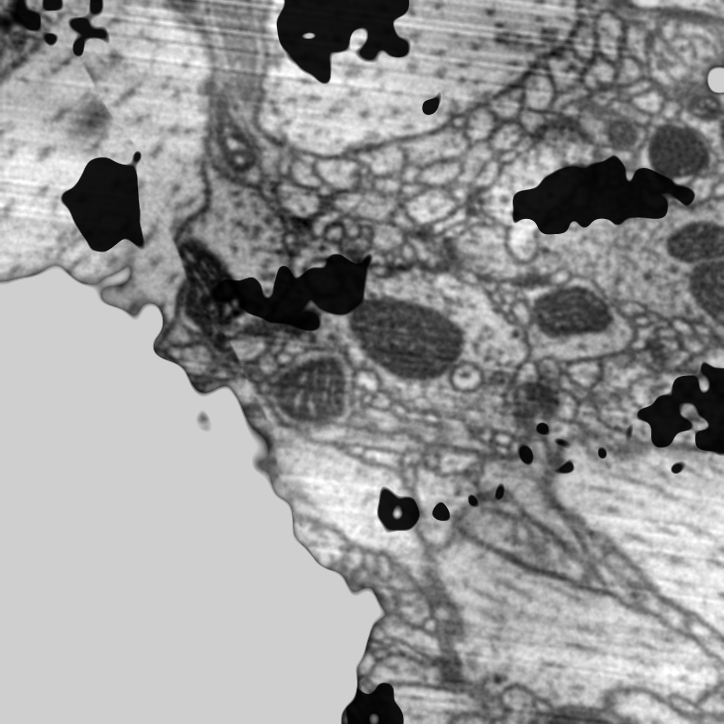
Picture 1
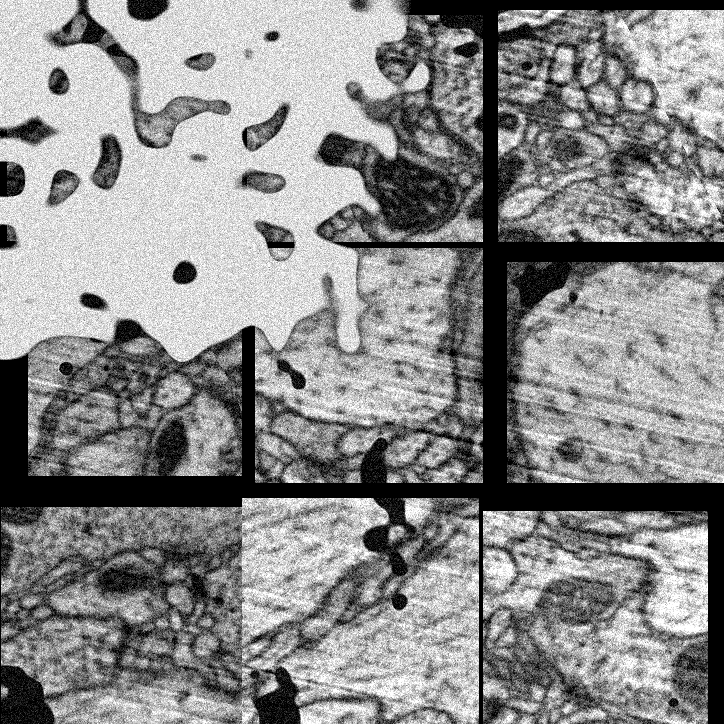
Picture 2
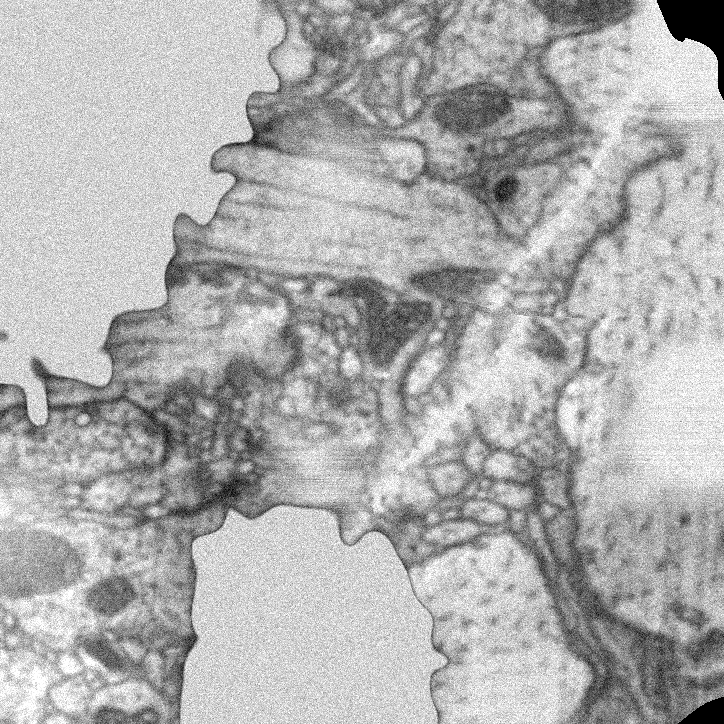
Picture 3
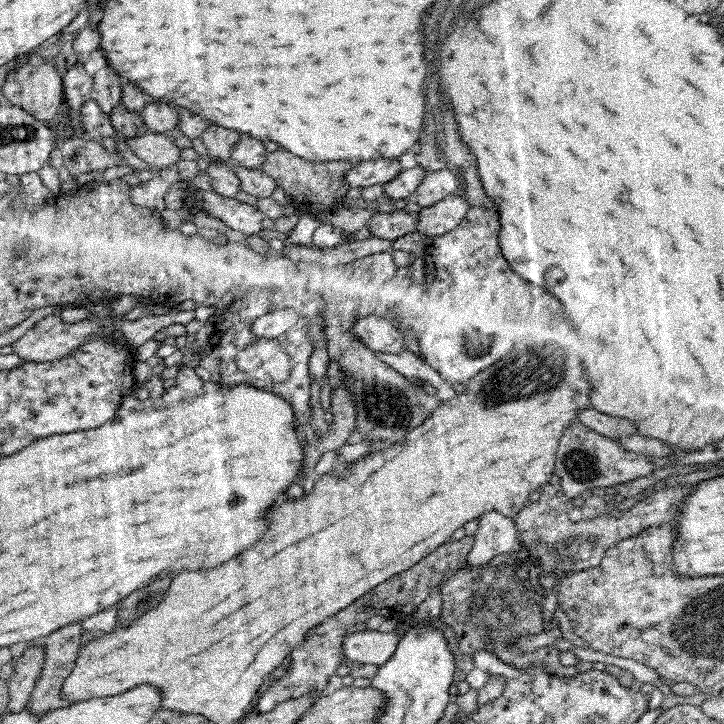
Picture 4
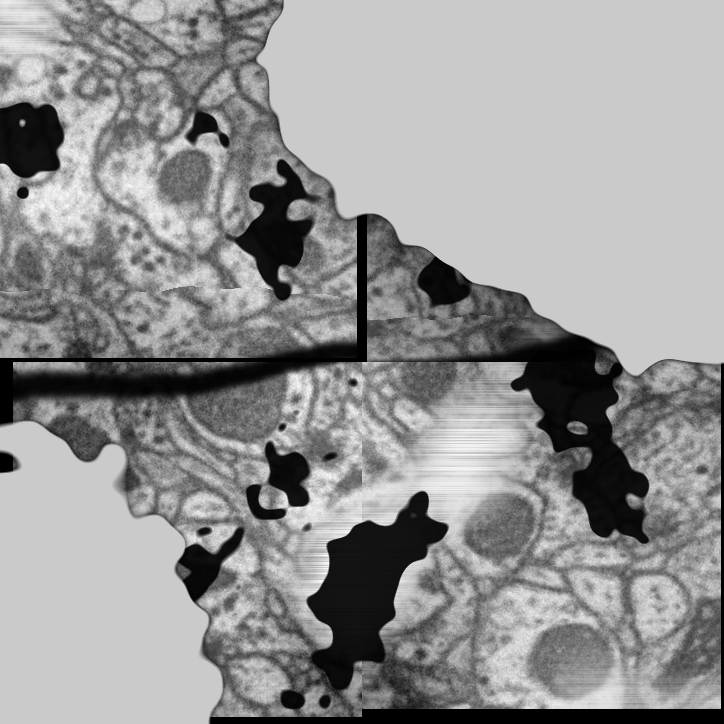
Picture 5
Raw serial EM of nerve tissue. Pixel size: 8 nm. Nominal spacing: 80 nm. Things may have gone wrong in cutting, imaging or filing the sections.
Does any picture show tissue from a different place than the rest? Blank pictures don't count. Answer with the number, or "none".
5

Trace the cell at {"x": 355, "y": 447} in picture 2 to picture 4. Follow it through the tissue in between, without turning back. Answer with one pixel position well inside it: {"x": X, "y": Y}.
{"x": 373, "y": 172}

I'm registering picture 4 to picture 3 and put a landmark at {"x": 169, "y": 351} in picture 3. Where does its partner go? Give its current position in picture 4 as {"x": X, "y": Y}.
{"x": 162, "y": 454}

